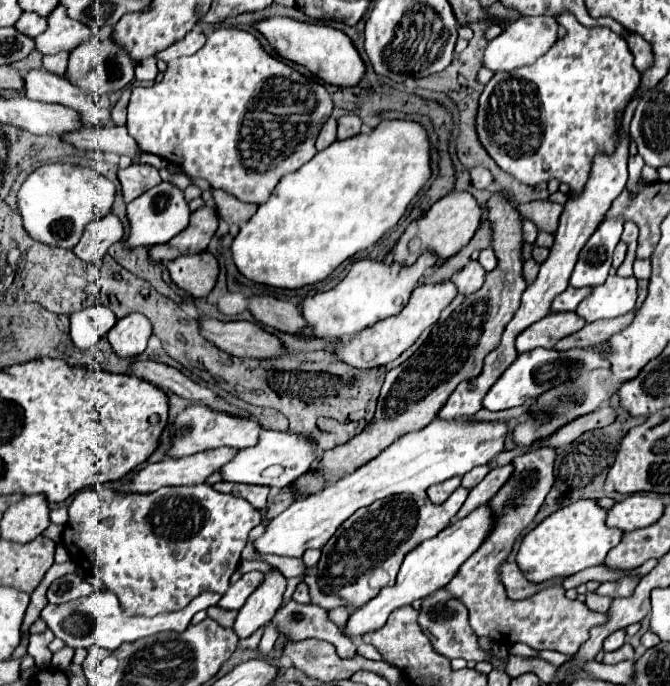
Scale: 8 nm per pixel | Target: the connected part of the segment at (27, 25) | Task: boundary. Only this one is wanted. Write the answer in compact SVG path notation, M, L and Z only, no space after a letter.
M23 12L21 18L17 20L15 28L17 28L19 32L27 34L27 36L37 38L37 36L43 34L43 30L47 28L47 18L39 16L39 14L27 14L27 12Z

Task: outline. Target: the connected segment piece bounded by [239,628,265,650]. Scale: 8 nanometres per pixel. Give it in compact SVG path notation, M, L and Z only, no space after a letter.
M259 628L259 630L255 630L249 638L241 638L239 640L239 648L249 648L249 650L255 650L257 648L257 644L259 644L259 640L261 640L261 636L263 636L263 630L265 628Z

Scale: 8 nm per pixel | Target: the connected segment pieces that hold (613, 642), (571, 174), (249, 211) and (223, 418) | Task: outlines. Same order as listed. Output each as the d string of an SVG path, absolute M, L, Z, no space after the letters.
M617 630L617 632L613 632L607 640L605 640L605 644L603 644L603 650L605 652L613 652L613 650L617 650L617 648L621 648L623 644L625 644L625 630Z
M573 14L557 16L567 28L567 36L557 40L535 64L495 74L479 98L477 134L491 158L523 184L535 186L539 182L559 180L567 184L571 196L579 194L587 184L591 162L601 154L613 154L617 146L617 128L625 106L641 84L641 74L633 66L633 54L627 42L607 26L585 28Z
M211 190L211 192L213 192L213 198L215 198L215 204L219 208L221 218L229 224L229 234L237 236L239 224L249 220L257 212L259 206L257 204L239 202L239 200L235 200L231 194L227 194L223 190Z
M195 404L195 406L189 406L185 412L181 412L175 418L173 448L169 450L169 454L173 458L181 458L181 456L197 454L197 452L203 452L203 450L219 448L219 446L233 446L233 448L243 450L243 448L255 446L255 442L259 442L261 430L263 430L263 426L253 416L227 414L227 412L221 412L221 410L211 410L209 406Z

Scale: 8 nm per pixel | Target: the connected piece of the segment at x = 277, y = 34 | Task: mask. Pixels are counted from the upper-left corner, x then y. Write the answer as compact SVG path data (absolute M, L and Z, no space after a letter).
M267 18L255 28L269 40L275 52L295 64L305 66L313 76L335 86L357 86L365 76L365 62L361 60L355 44L347 34L325 24L307 24L291 18Z

